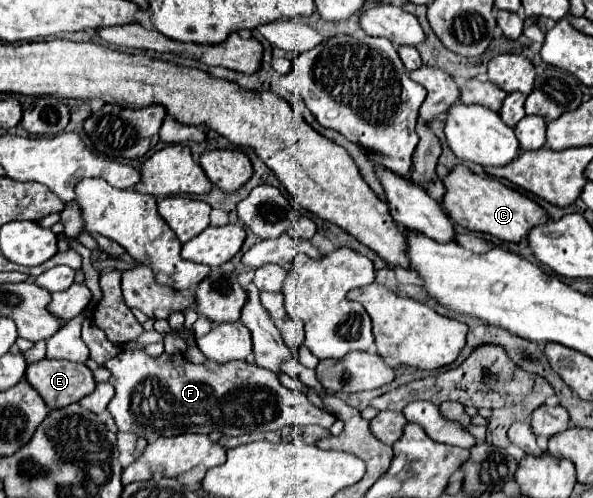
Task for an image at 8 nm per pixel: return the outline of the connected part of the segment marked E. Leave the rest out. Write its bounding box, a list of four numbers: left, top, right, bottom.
[25,359,95,409]

